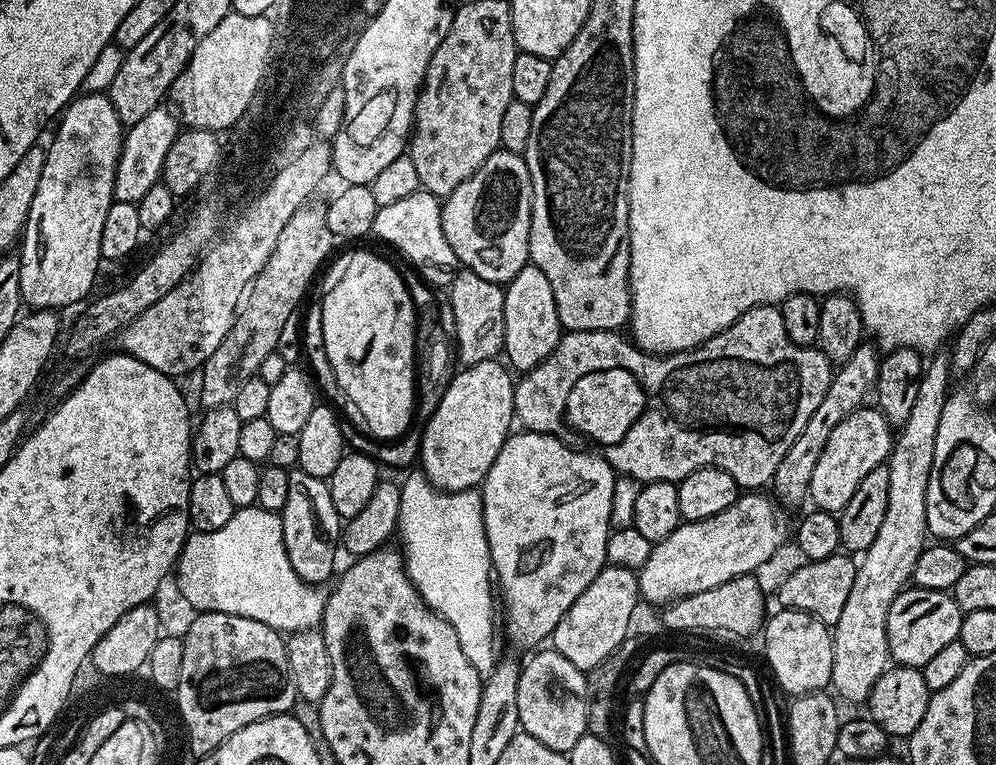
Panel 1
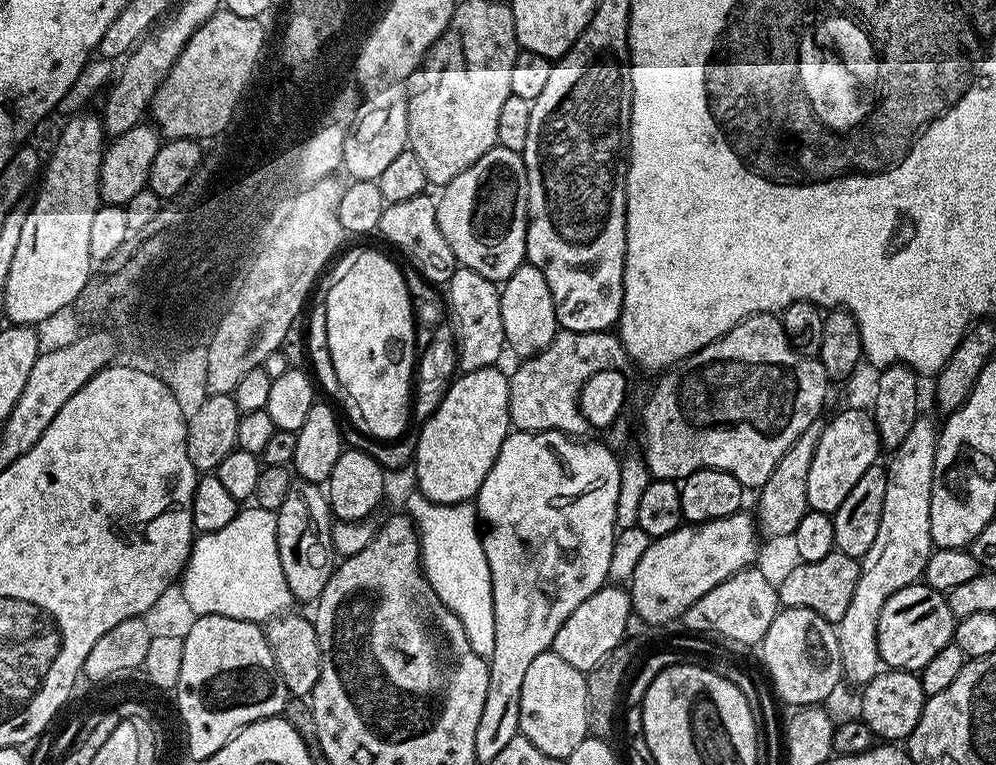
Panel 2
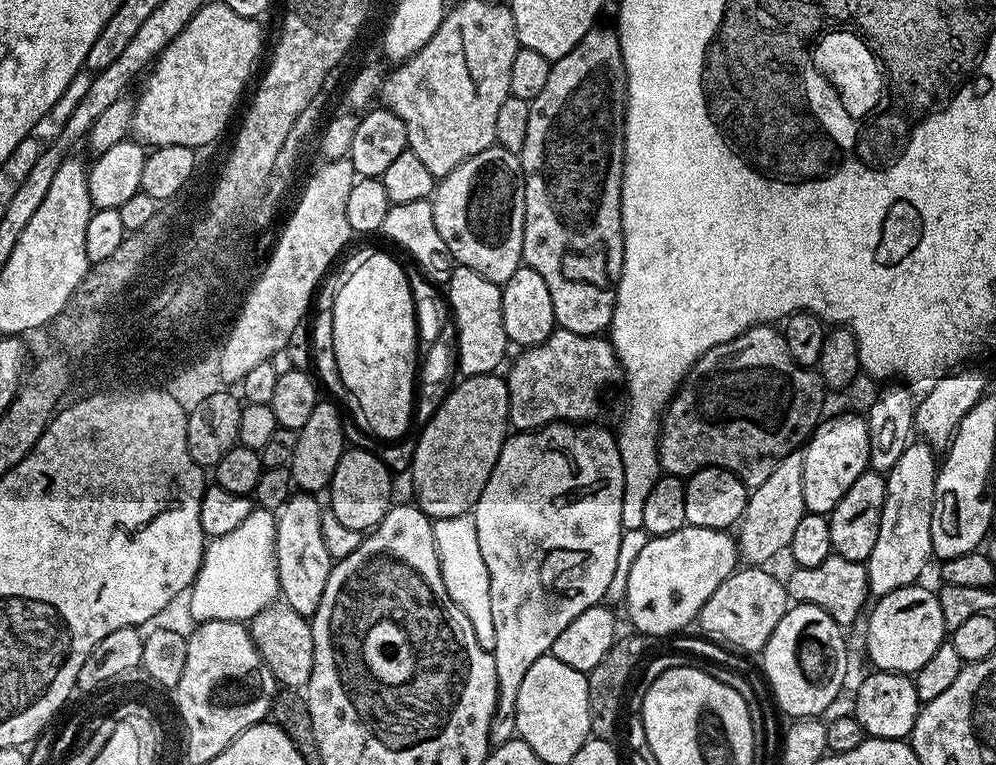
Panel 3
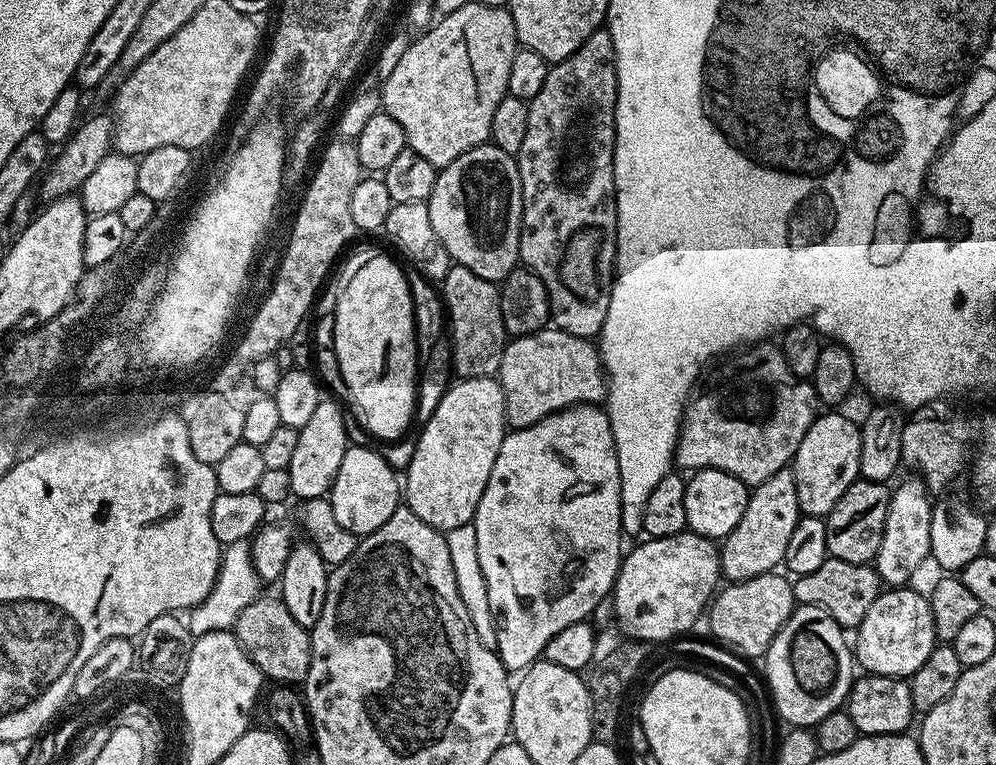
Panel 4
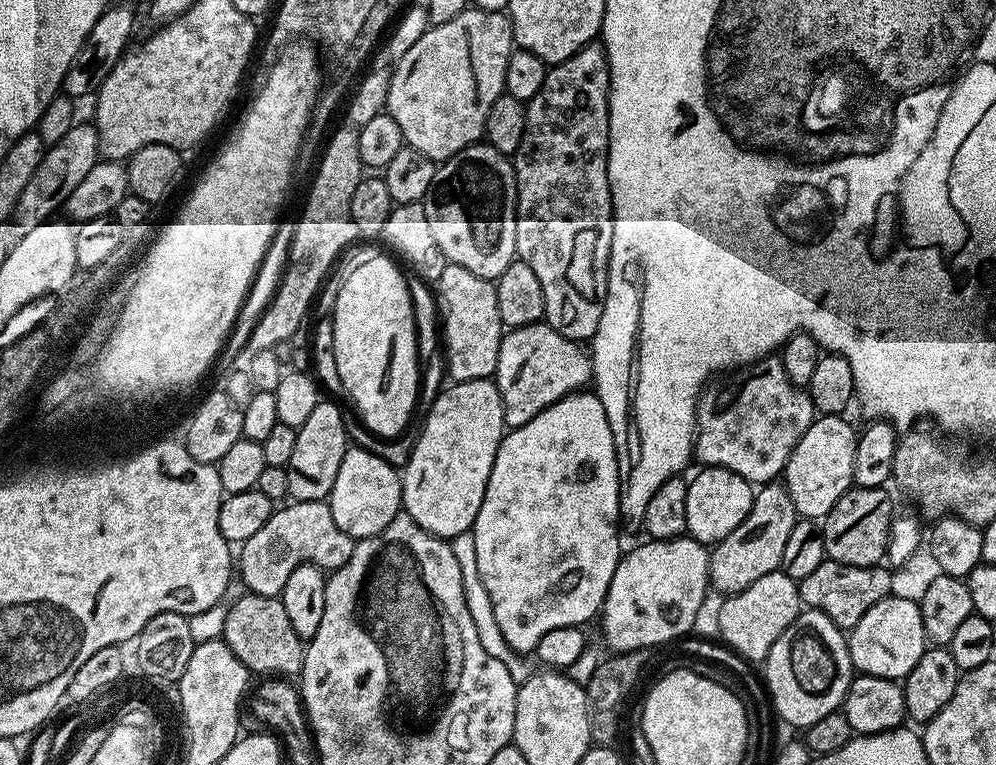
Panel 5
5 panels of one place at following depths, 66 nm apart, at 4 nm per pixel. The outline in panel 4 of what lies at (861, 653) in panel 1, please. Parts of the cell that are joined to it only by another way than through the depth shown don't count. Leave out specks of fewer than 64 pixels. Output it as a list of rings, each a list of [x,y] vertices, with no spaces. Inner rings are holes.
[[[912,474],[909,480],[891,489],[890,506],[886,510],[886,530],[882,534],[882,546],[874,567],[881,581],[888,586],[904,586],[930,556],[930,518],[932,517],[933,497],[919,475]]]

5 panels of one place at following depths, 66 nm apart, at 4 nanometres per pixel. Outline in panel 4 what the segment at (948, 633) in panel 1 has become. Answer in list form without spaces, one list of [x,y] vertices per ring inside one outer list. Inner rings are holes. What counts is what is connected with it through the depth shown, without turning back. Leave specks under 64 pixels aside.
[[[892,586],[881,591],[854,632],[854,660],[874,676],[907,678],[930,658],[938,641],[934,630],[934,614],[925,593],[915,592],[912,586]]]

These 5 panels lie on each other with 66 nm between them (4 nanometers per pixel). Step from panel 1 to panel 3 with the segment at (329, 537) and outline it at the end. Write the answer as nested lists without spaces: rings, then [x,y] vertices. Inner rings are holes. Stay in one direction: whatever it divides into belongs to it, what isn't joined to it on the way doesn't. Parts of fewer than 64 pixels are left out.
[[[297,491],[278,509],[276,518],[276,573],[282,600],[309,618],[318,610],[318,602],[322,602],[322,590],[326,590],[326,578],[330,578],[334,563],[330,550],[326,550],[326,542],[322,542],[322,505],[316,500],[319,499],[315,495]]]

